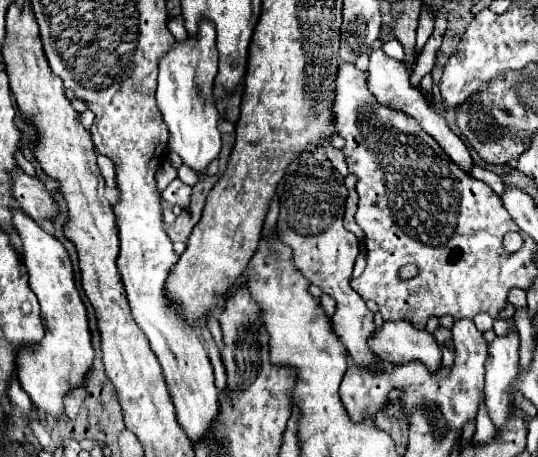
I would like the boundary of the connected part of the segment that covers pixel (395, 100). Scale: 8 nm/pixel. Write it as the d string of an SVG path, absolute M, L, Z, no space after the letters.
M374 49L374 51L370 53L370 67L368 67L368 79L366 79L366 81L368 81L370 93L376 97L376 101L380 101L382 105L388 105L388 107L392 107L392 109L410 113L410 117L414 117L414 119L420 123L420 127L422 127L426 133L430 133L430 135L442 145L442 149L450 155L450 159L452 159L456 165L462 165L462 169L470 171L470 167L472 167L472 157L470 157L470 153L468 153L468 147L464 145L464 141L462 141L458 135L454 135L454 133L448 129L446 121L428 105L428 101L424 99L424 95L420 93L420 89L416 89L416 87L412 85L412 81L410 81L410 71L408 71L408 65L406 65L404 61L396 61L396 59L392 59L392 57L388 57L382 49Z

